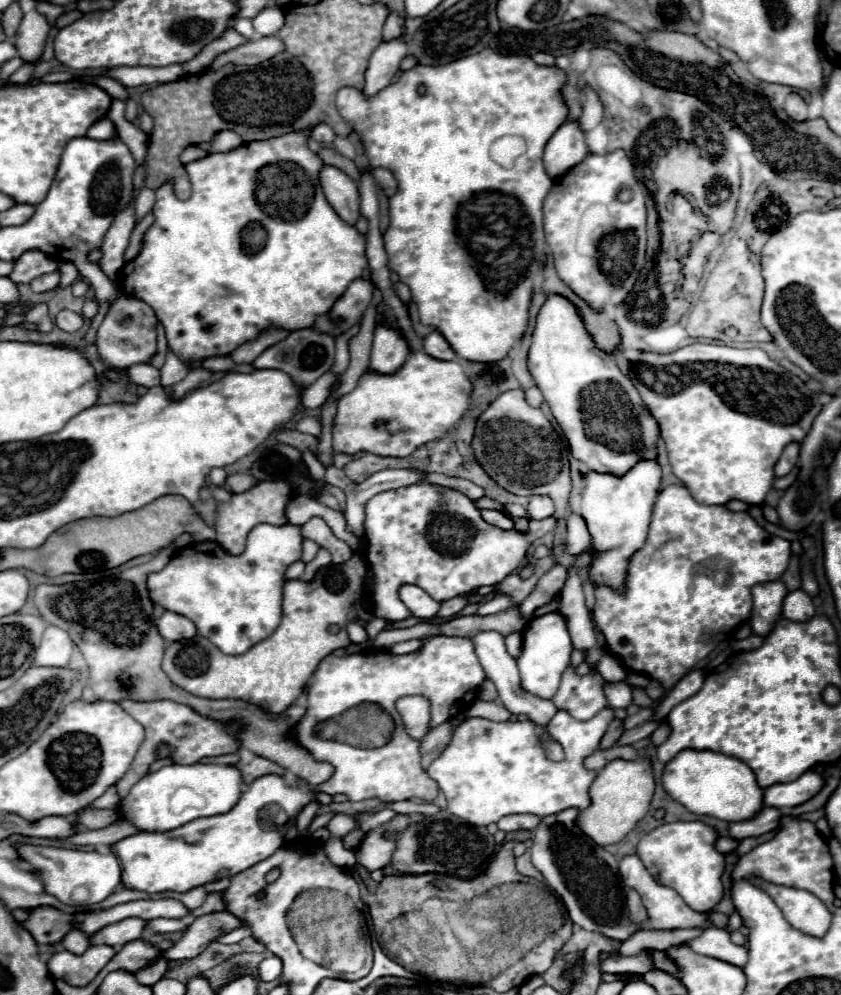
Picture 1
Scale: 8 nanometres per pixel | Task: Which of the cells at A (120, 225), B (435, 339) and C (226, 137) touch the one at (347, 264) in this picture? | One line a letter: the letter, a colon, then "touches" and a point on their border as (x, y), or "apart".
A: touches (119, 271)
B: apart
C: touches (226, 151)

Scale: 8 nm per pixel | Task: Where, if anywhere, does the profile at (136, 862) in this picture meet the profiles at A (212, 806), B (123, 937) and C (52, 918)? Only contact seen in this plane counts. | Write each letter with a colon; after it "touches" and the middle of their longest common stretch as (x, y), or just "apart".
A: touches (195, 819)
B: apart
C: apart

